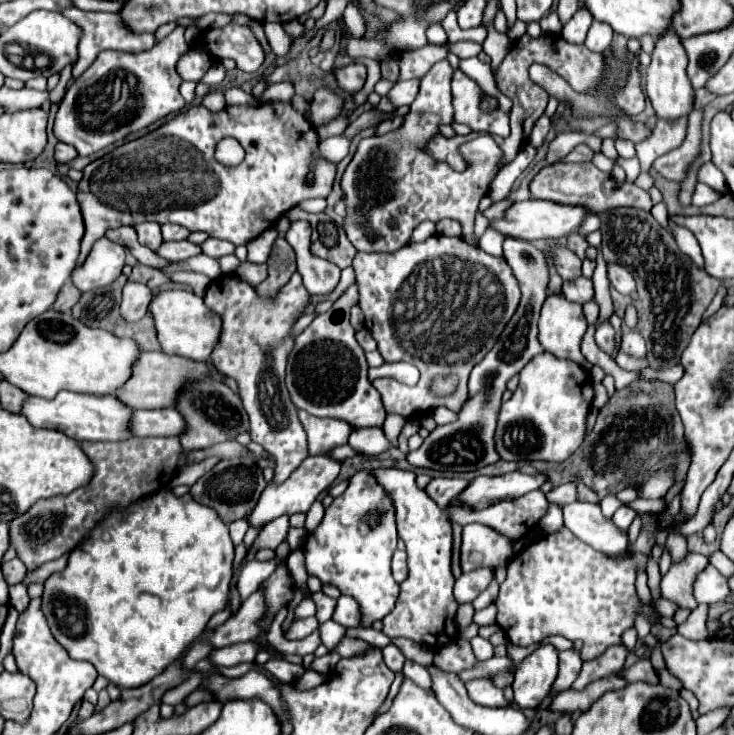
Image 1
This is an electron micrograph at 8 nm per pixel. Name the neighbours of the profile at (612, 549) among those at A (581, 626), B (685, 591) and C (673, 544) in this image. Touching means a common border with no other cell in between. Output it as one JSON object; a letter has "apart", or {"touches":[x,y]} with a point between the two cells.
{"A":{"touches":[589,544]},"B":"apart","C":"apart"}

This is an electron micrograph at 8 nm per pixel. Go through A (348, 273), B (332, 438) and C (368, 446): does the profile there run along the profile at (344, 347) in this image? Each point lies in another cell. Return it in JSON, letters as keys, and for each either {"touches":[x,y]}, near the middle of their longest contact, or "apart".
{"A":{"touches":[345,290]},"B":{"touches":[328,417]},"C":{"touches":[368,426]}}

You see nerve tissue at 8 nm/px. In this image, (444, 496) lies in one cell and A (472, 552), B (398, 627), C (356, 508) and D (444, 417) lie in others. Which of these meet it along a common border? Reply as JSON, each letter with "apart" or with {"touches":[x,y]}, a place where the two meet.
{"A":"apart","B":{"touches":[433,500]},"C":"apart","D":"apart"}

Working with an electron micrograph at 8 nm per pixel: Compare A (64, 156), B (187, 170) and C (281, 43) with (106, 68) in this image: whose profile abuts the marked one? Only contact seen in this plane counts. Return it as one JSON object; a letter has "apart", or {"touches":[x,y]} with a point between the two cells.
{"A":{"touches":[69,145]},"B":{"touches":[118,143]},"C":"apart"}

